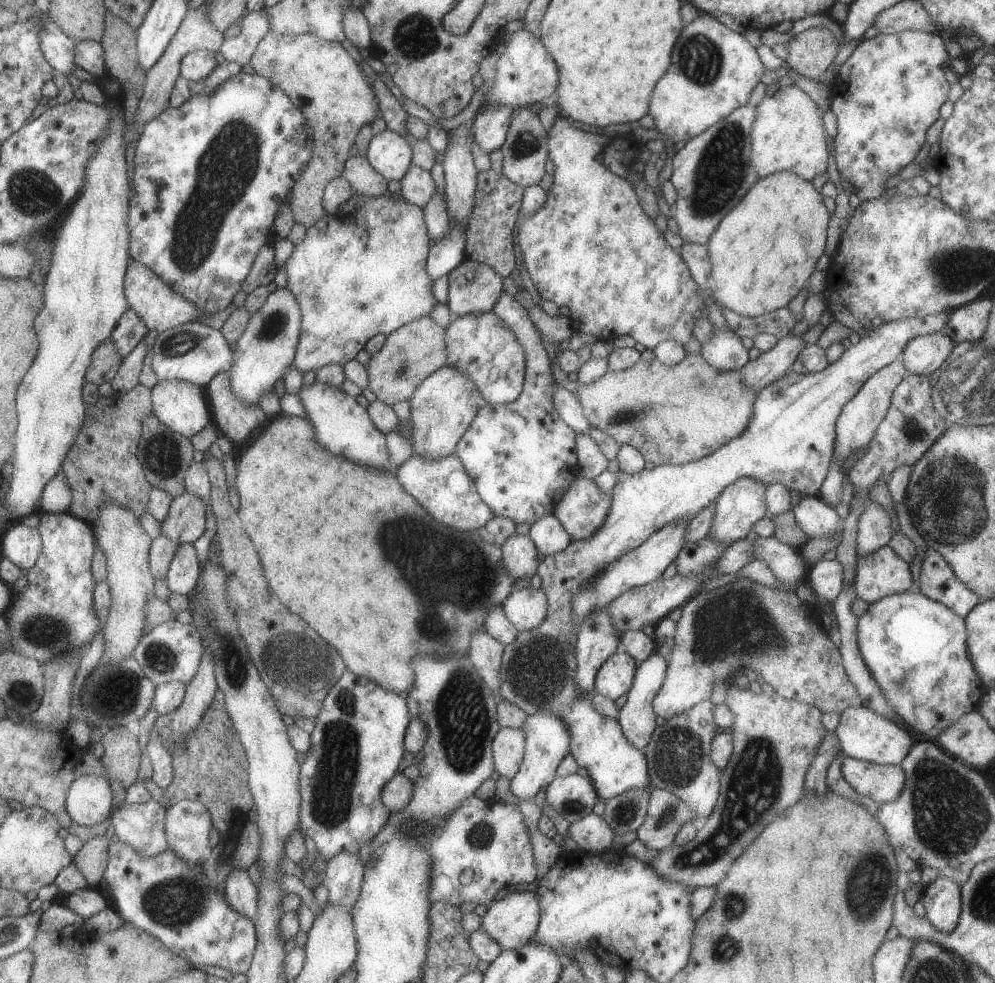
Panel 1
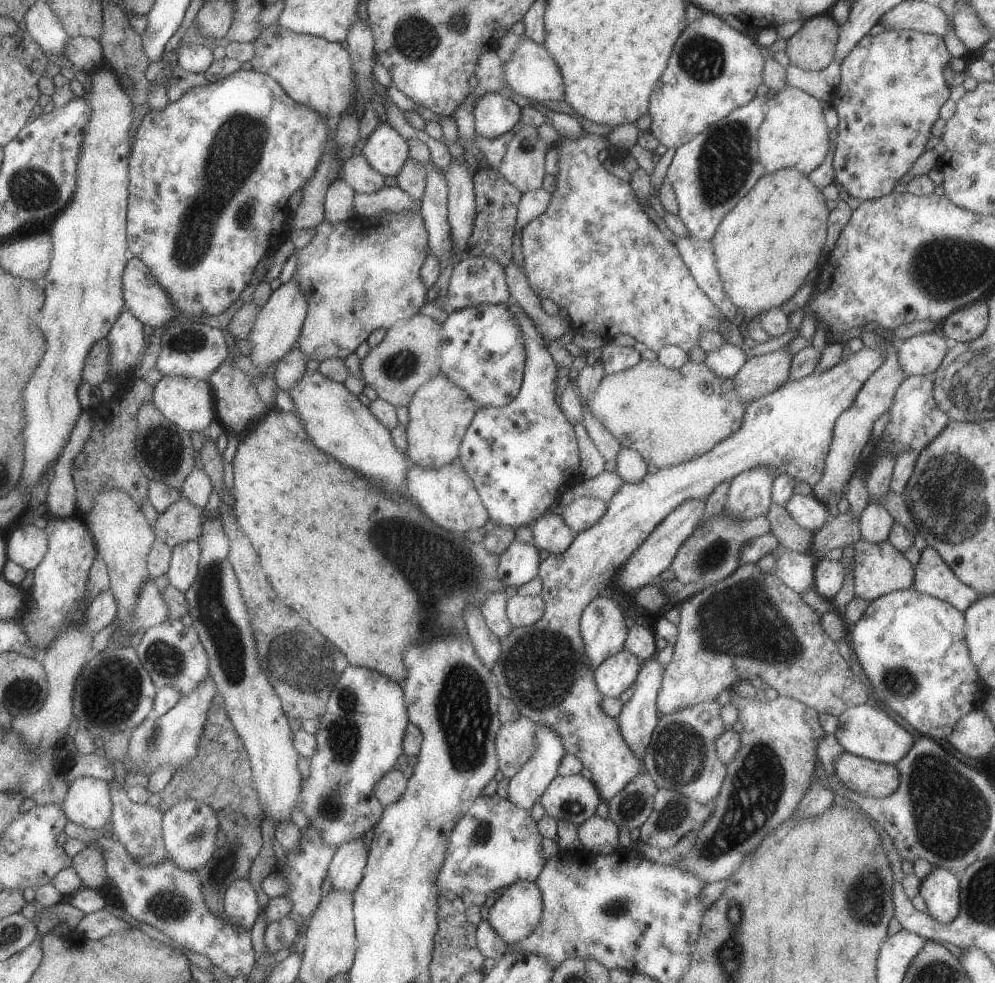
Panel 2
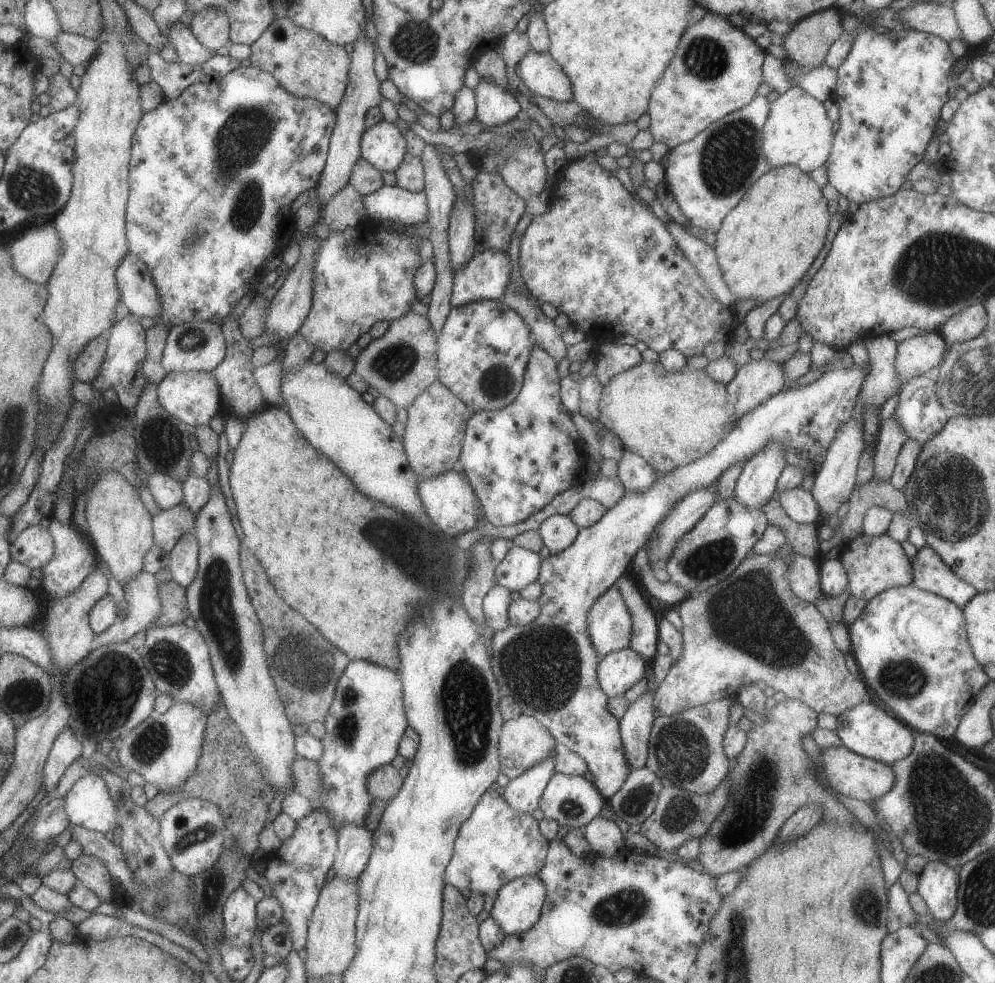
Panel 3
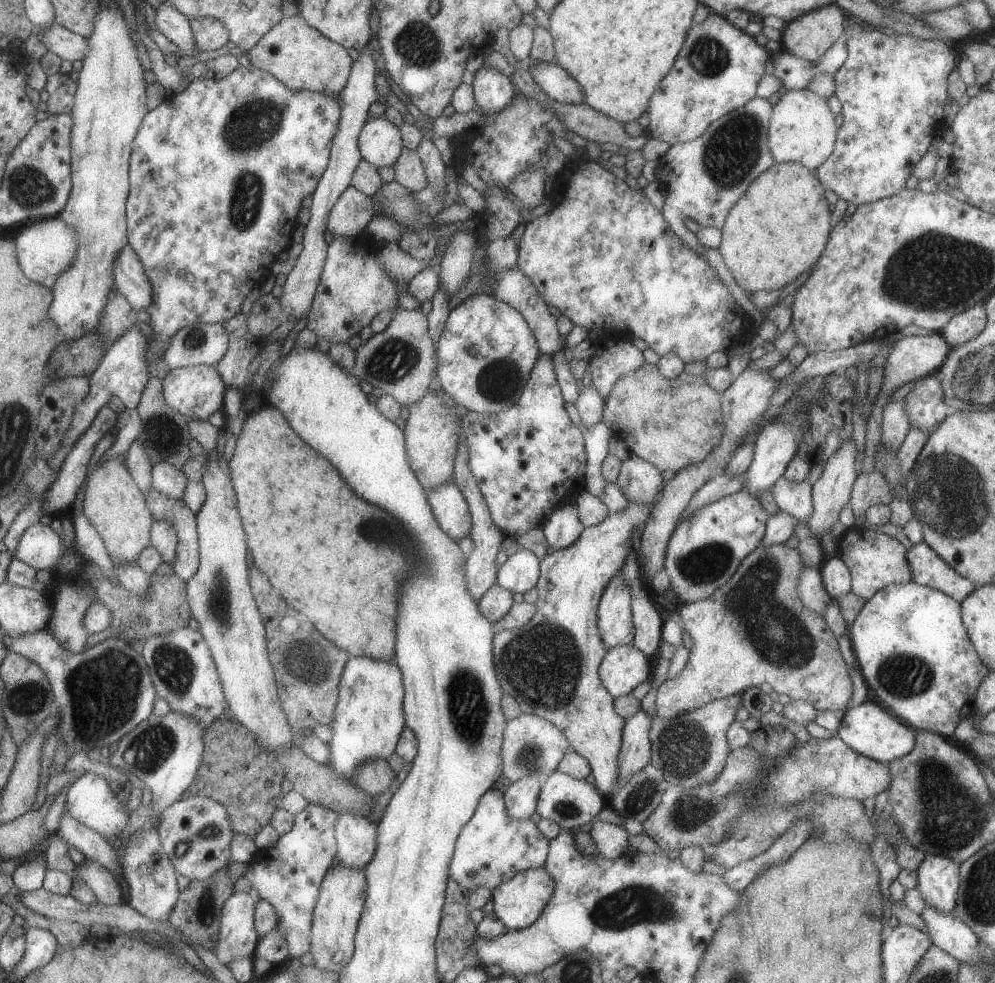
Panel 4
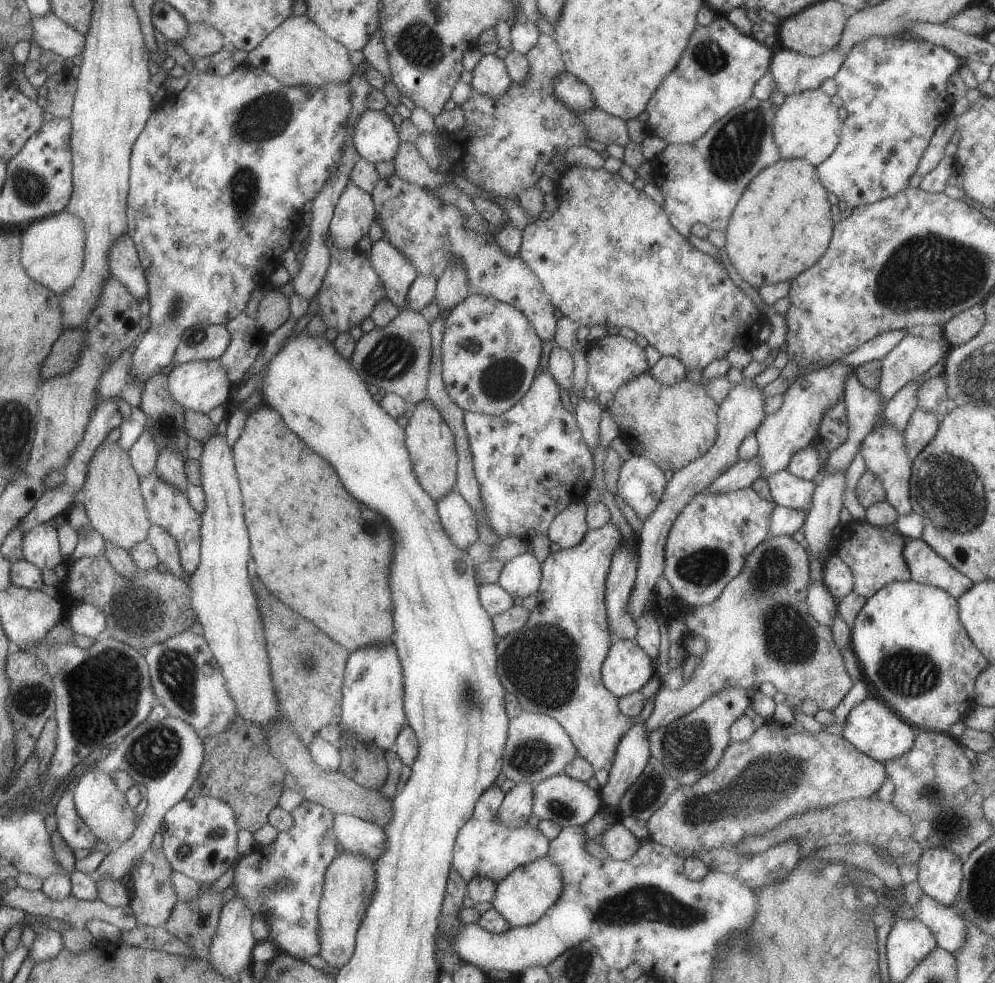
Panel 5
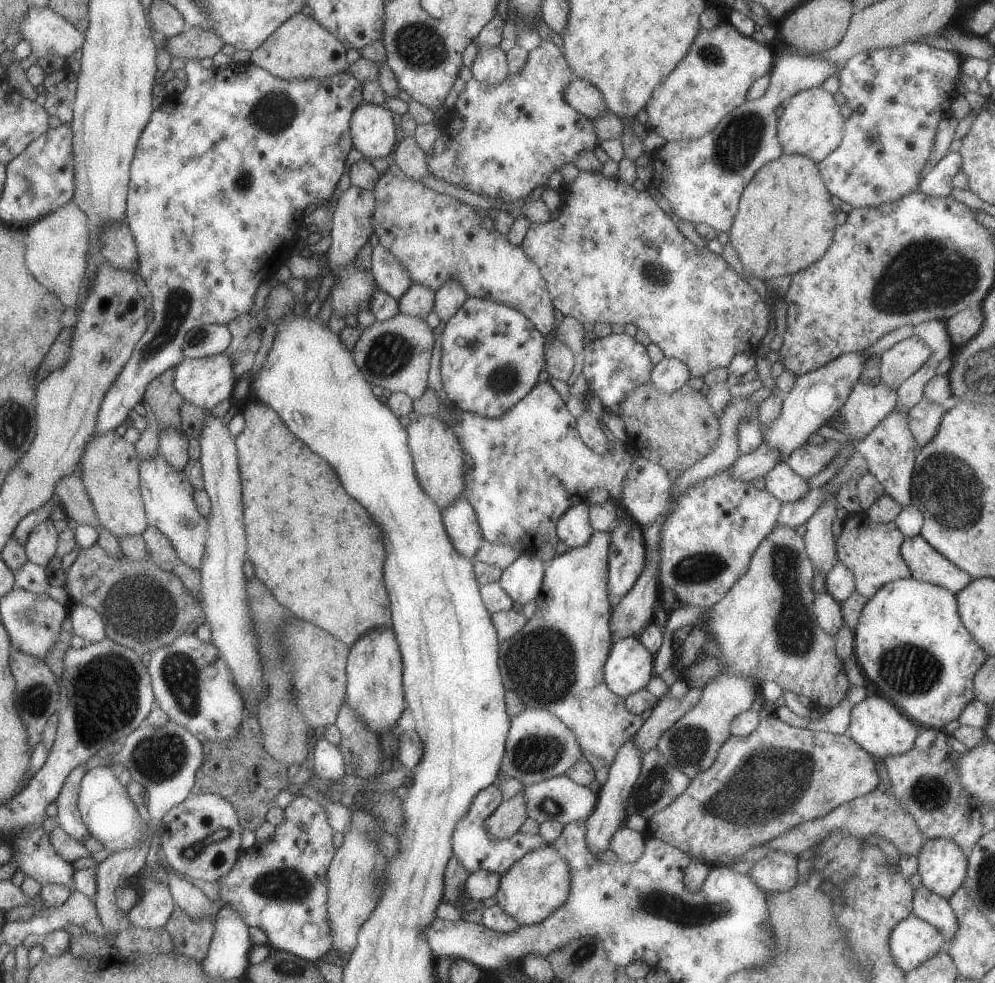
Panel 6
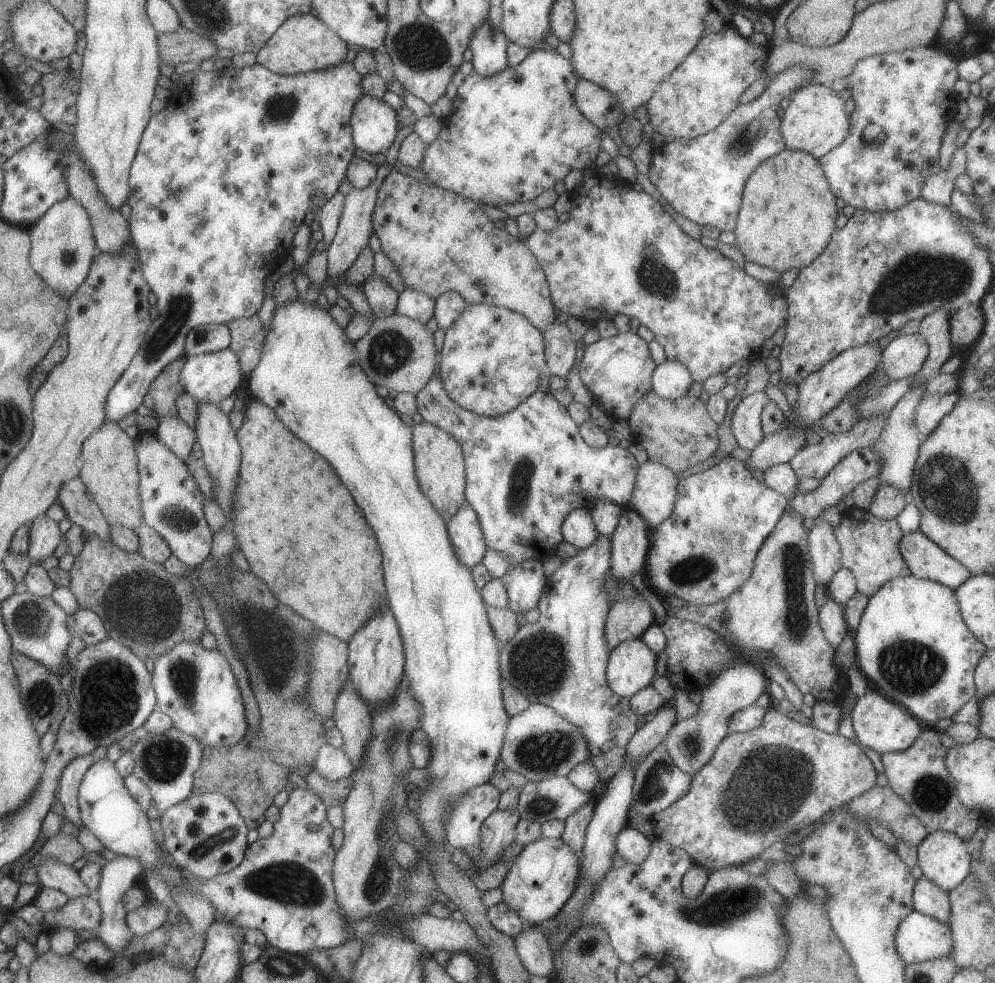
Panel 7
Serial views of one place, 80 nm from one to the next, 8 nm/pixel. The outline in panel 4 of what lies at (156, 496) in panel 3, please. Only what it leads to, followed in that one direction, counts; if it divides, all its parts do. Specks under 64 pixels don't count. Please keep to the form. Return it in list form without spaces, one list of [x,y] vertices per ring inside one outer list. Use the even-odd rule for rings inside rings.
[[[160,462],[152,464],[150,473],[151,487],[155,488],[159,494],[173,498],[173,500],[182,500],[186,477],[182,470],[177,470],[173,464],[168,462]]]

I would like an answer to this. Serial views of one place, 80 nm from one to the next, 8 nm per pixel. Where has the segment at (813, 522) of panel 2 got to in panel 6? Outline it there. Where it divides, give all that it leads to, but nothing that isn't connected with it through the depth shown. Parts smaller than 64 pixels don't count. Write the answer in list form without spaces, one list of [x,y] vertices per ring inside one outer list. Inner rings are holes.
[[[777,462],[763,478],[765,489],[782,503],[797,500],[809,490],[806,479],[797,476],[785,462]]]

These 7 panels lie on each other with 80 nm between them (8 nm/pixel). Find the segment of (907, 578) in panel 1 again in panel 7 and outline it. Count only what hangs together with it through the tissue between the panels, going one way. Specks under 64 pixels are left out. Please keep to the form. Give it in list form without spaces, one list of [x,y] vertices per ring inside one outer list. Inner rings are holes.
[[[851,506],[841,513],[839,524],[832,529],[839,543],[841,564],[853,573],[856,590],[861,594],[870,597],[884,582],[910,575],[898,547],[904,532],[895,519],[881,520],[868,510]]]

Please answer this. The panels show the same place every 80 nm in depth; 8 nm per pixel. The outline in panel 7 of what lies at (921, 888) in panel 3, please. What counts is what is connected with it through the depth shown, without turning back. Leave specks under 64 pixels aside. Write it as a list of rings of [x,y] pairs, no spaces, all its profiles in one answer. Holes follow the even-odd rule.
[[[935,831],[927,834],[916,846],[922,875],[945,892],[972,872],[974,863],[965,851],[963,841],[955,833]]]

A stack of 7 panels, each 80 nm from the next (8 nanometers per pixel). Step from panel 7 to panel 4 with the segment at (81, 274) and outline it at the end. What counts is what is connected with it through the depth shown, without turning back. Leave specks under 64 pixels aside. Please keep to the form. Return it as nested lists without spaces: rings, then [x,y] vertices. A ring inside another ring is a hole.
[[[59,217],[39,219],[29,226],[25,226],[15,238],[15,258],[17,264],[33,282],[46,287],[53,288],[57,276],[71,266],[75,250],[77,249],[77,236],[71,226],[67,226]]]

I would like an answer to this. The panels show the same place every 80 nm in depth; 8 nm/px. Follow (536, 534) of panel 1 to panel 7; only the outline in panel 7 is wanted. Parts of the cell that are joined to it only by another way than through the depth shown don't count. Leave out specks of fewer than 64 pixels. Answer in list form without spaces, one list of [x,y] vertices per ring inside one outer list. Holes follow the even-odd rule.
[[[589,508],[572,510],[561,525],[561,534],[565,542],[577,549],[584,549],[595,542],[598,532],[593,524]]]

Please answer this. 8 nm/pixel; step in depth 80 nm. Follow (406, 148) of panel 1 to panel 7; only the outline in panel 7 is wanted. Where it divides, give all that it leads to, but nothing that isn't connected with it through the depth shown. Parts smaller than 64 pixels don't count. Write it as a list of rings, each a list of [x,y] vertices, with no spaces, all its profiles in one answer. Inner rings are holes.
[[[367,94],[353,105],[350,125],[355,148],[367,154],[385,154],[397,132],[396,110]]]

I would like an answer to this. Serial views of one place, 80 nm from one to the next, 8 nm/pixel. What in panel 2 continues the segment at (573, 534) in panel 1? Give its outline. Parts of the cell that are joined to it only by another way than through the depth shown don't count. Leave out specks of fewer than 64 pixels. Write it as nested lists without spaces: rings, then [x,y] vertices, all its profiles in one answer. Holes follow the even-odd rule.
[[[574,497],[570,503],[564,506],[563,512],[559,516],[576,535],[579,531],[585,530],[597,522],[605,512],[606,507],[607,505],[599,499]]]

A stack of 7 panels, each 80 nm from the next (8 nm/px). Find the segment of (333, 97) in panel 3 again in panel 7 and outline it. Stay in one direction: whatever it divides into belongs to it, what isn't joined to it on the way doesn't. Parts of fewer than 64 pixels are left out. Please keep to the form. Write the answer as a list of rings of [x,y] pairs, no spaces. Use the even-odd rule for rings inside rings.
[[[296,14],[285,22],[263,43],[256,52],[256,63],[278,75],[303,74],[309,71],[323,70],[345,61],[346,42],[327,28],[318,17]]]

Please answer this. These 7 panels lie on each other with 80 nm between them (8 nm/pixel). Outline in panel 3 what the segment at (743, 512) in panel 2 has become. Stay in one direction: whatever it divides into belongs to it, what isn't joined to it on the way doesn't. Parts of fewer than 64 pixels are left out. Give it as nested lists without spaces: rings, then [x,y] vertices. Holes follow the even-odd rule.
[[[777,442],[767,444],[744,464],[732,497],[749,510],[762,510],[763,504],[776,493],[777,478],[785,467],[783,450]]]

